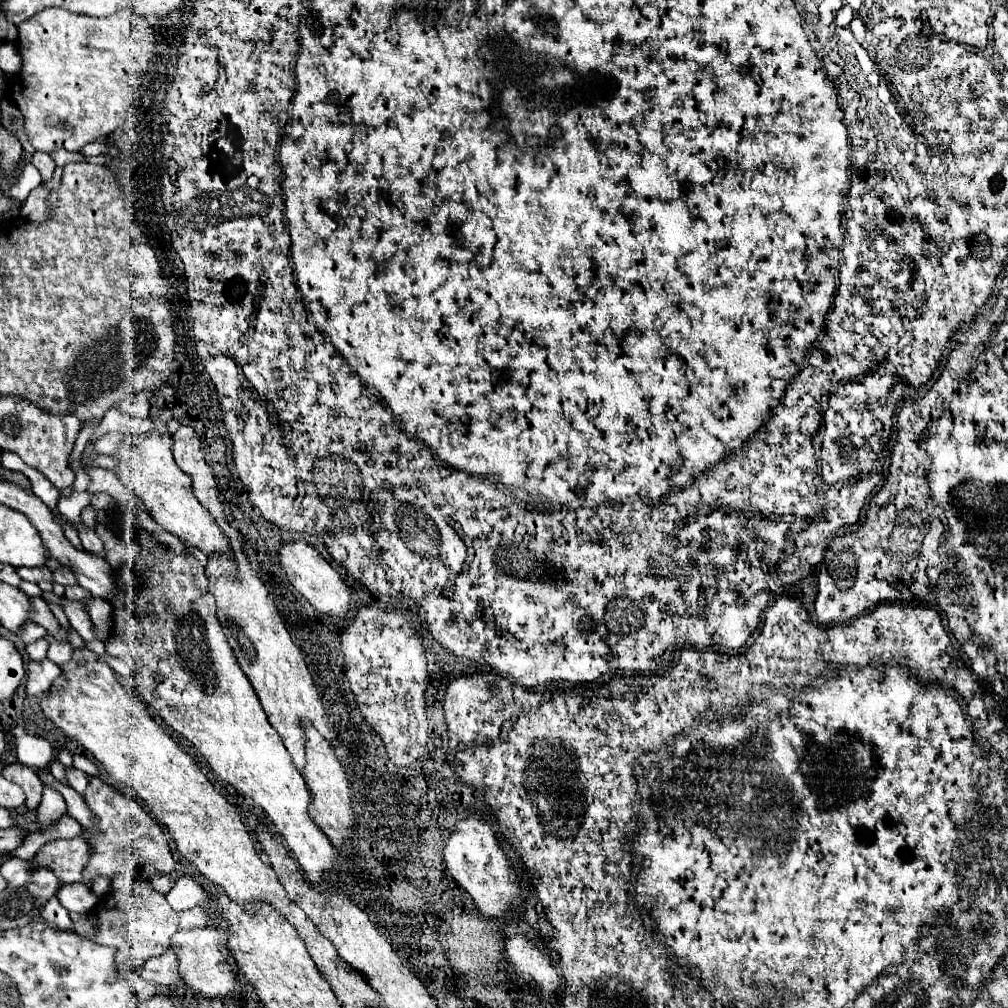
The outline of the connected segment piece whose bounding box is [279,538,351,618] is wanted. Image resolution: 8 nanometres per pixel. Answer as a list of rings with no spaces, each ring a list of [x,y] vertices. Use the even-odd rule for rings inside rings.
[[[295,538],[295,540],[291,540],[291,544],[281,546],[279,556],[281,556],[279,562],[281,562],[287,578],[307,598],[307,602],[313,608],[317,608],[319,612],[329,614],[329,616],[345,618],[345,614],[349,610],[349,602],[351,602],[351,590],[347,588],[347,584],[343,582],[339,572],[335,568],[331,568],[331,564],[325,558],[321,558],[321,554],[311,544],[307,544],[303,538]]]

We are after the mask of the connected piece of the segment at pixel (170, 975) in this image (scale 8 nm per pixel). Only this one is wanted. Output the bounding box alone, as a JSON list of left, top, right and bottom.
[137,950,183,986]

